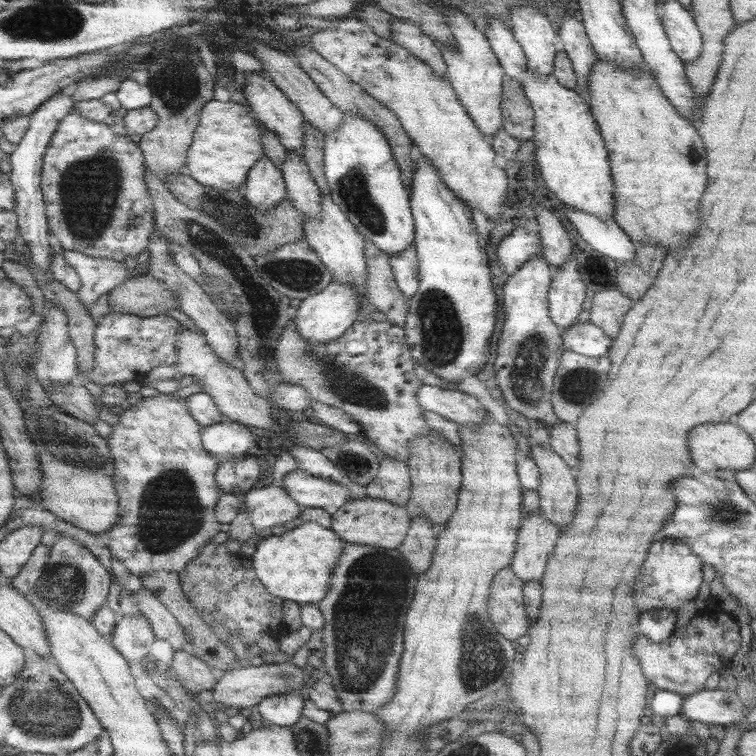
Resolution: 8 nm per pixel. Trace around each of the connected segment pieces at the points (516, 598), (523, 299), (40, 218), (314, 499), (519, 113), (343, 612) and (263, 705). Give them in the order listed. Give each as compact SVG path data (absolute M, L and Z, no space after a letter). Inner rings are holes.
M509 566L501 568L491 580L487 616L505 640L515 640L529 630L529 618L523 606L523 582Z
M541 254L523 264L513 276L507 278L501 300L505 320L501 326L501 336L497 340L497 352L493 360L495 382L503 394L503 408L517 412L525 420L537 420L545 424L547 430L563 424L551 408L553 376L559 368L559 358L563 350L589 358L605 358L611 346L611 340L599 328L579 320L577 324L567 328L561 338L547 312L547 292L551 286L551 278L553 276L549 272L547 260Z
M63 90L55 96L51 96L43 106L39 106L29 120L29 128L23 134L23 138L19 140L19 144L15 146L13 154L9 154L9 166L13 168L9 174L9 182L13 188L13 200L15 200L15 220L17 220L17 230L21 234L21 238L25 240L25 252L27 252L27 260L39 268L39 270L49 270L49 262L51 262L51 246L47 244L47 236L49 236L49 224L47 224L47 216L45 216L45 202L43 202L43 192L41 192L41 164L43 164L43 154L45 148L59 124L61 118L65 118L71 108L75 106L75 102L71 100L69 92Z
M291 472L283 478L283 488L291 498L305 510L305 508L323 508L327 512L337 512L345 504L353 502L355 498L349 494L345 486L339 482L329 482L321 478L313 478L305 472Z
M503 76L503 92L501 92L501 116L503 130L517 138L519 142L527 142L533 138L533 108L523 94L523 84L517 78Z
M343 546L343 556L339 556L331 574L327 596L317 604L325 618L321 664L331 676L343 712L375 712L395 692L405 616L417 584L417 576L409 568L397 550Z
M299 692L285 694L285 696L269 696L257 704L257 714L261 722L267 726L281 726L289 728L301 718L303 702Z

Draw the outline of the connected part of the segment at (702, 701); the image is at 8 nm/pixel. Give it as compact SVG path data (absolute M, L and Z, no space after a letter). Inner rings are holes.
M701 690L701 692L695 692L695 694L683 698L683 706L681 706L679 716L687 722L697 720L697 722L707 724L707 726L719 724L719 726L725 728L727 724L733 724L739 718L743 718L743 704L733 690Z

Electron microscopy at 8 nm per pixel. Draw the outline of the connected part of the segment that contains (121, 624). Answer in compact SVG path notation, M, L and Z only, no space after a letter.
M137 610L117 620L111 644L127 662L141 662L141 658L149 654L151 642L153 642L153 630L147 618Z

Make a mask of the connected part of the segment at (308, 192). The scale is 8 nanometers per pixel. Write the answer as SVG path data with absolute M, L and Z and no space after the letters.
M287 152L281 174L285 180L285 200L289 200L305 220L321 220L321 190L313 182L305 160Z

